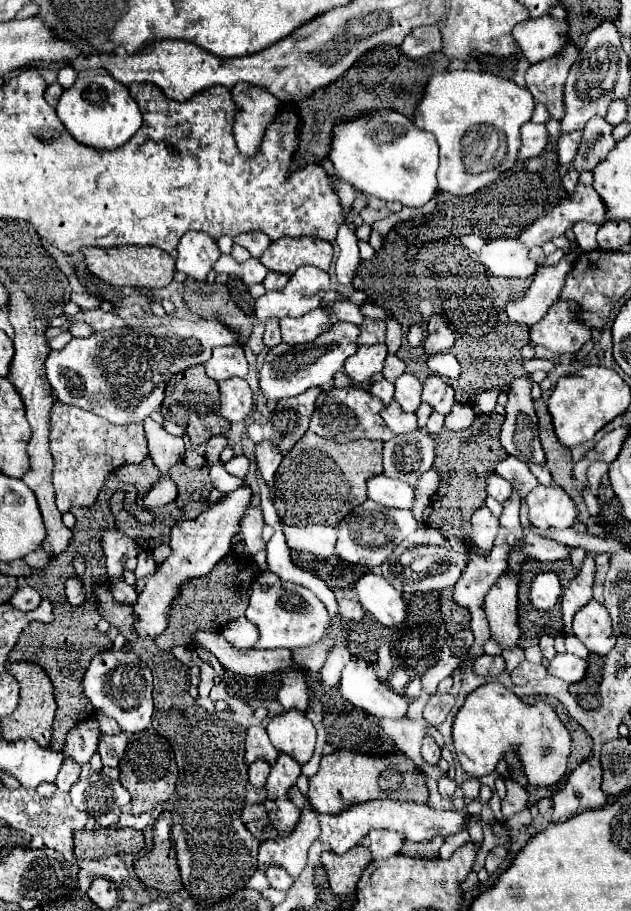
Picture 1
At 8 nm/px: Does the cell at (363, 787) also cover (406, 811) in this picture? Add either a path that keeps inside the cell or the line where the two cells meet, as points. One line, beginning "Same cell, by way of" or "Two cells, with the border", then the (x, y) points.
Two cells, with the border (314, 811), (324, 814), (338, 814), (338, 812), (344, 811), (344, 808), (348, 806), (386, 798), (427, 804)

